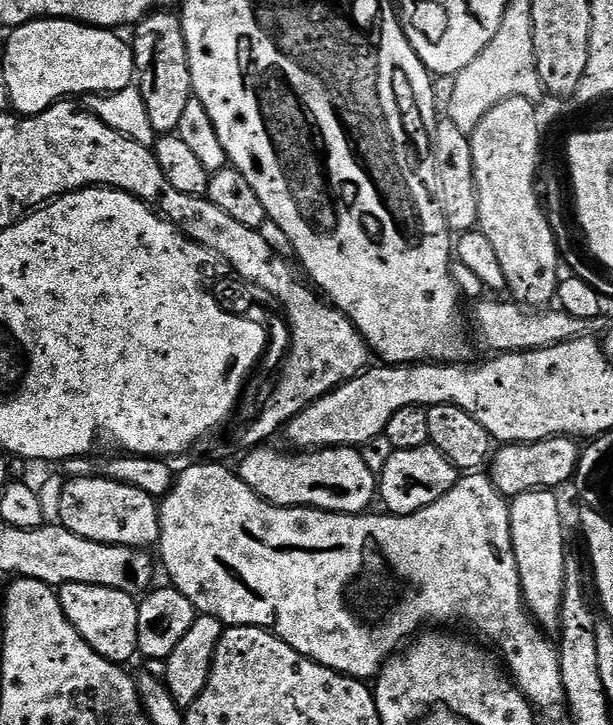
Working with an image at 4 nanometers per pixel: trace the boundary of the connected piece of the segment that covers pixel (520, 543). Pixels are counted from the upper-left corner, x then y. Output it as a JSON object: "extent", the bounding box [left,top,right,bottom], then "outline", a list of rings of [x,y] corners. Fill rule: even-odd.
{"extent":[510,490,566,630],"outline":[[[552,490],[527,492],[515,497],[510,504],[510,530],[514,558],[518,562],[520,585],[524,591],[524,602],[537,624],[545,630],[556,630],[560,626],[562,590],[566,566],[564,558],[564,520],[560,517],[557,493]]]}

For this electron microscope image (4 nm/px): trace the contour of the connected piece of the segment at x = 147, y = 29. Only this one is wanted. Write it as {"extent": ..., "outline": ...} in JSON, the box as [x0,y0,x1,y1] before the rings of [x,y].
{"extent":[131,10,194,134],"outline":[[[172,10],[149,12],[139,24],[135,25],[136,37],[131,37],[132,57],[136,63],[135,83],[146,102],[150,113],[150,126],[158,134],[172,134],[179,129],[186,102],[194,97],[190,62],[186,50],[186,38],[182,34],[180,17]]]}

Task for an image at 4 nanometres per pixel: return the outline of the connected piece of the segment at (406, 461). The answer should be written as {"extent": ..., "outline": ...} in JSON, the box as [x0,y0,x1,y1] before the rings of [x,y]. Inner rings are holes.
{"extent":[378,442,458,516],"outline":[[[431,442],[414,450],[395,450],[392,457],[383,461],[378,473],[378,496],[393,516],[409,516],[442,498],[455,486],[458,479],[457,468]]]}

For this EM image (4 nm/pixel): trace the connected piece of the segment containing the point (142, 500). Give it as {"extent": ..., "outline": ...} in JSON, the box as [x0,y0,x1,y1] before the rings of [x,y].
{"extent":[60,476,160,550],"outline":[[[73,476],[65,483],[60,524],[78,534],[78,538],[86,538],[90,542],[145,550],[160,543],[160,505],[157,497],[105,476]]]}

